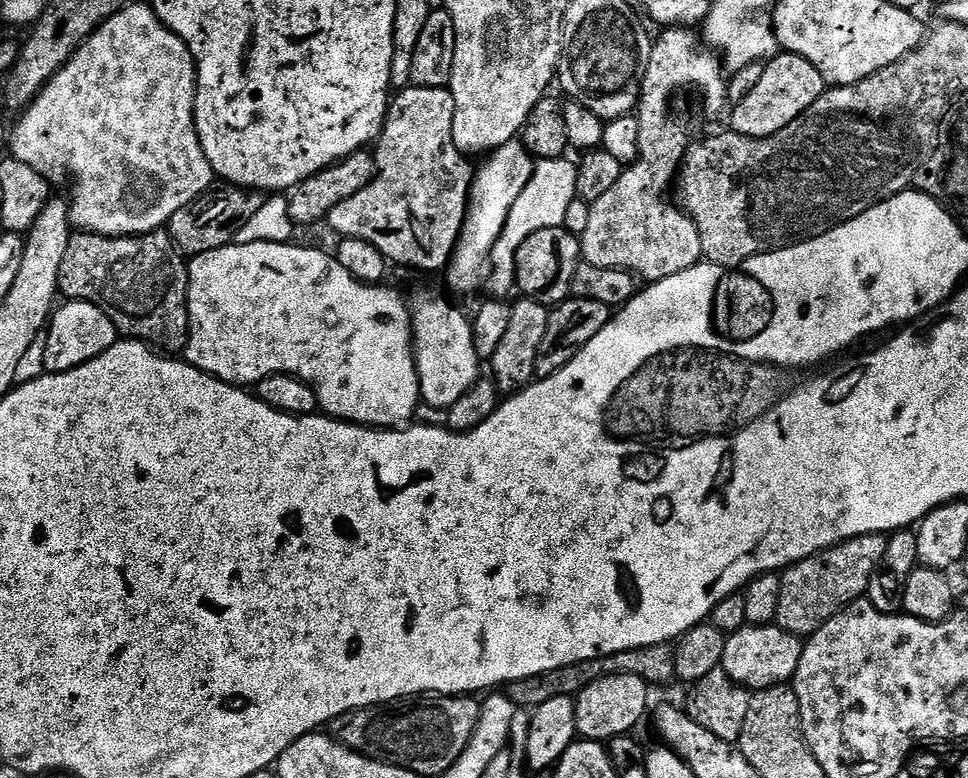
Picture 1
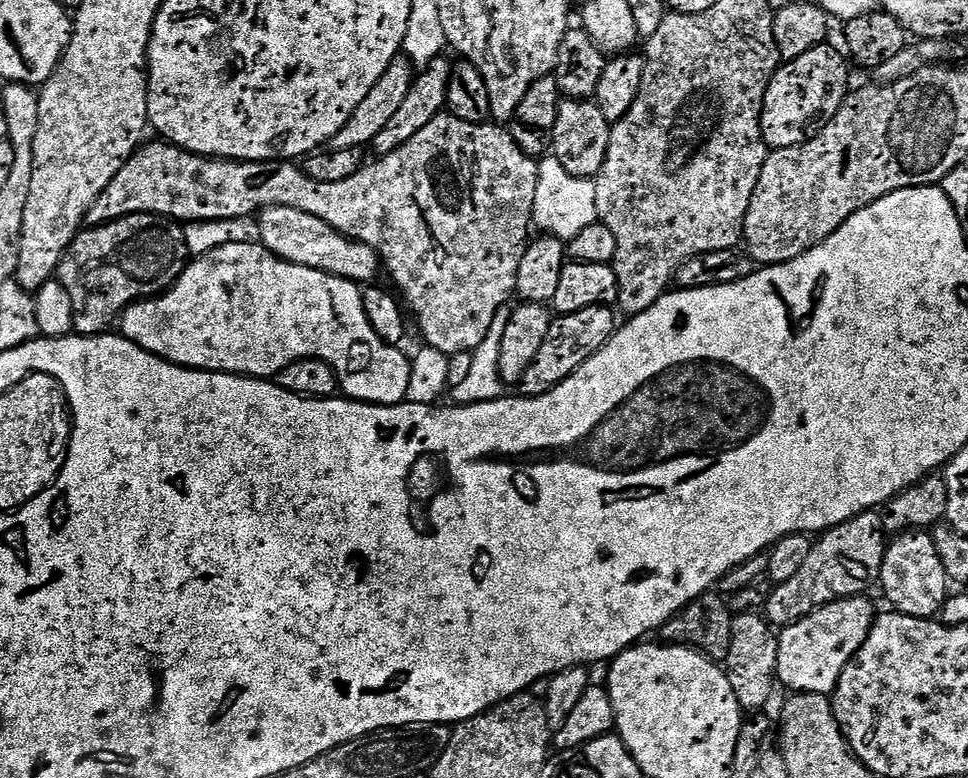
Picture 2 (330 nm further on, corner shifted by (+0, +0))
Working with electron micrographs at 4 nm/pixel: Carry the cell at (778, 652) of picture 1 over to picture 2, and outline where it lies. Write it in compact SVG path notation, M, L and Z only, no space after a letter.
M867 595L836 600L811 612L798 622L789 624L778 636L776 674L781 685L793 693L813 692L828 696L836 691L836 684L854 654L866 642L878 608L868 601Z

